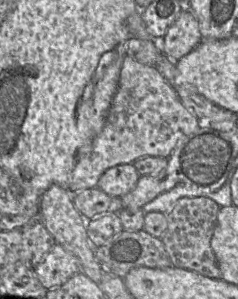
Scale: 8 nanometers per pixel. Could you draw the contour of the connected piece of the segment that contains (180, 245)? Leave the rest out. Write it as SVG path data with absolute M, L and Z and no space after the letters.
M208 197L180 198L167 214L167 229L160 238L174 267L195 271L212 279L221 279L221 272L211 247L220 206Z

